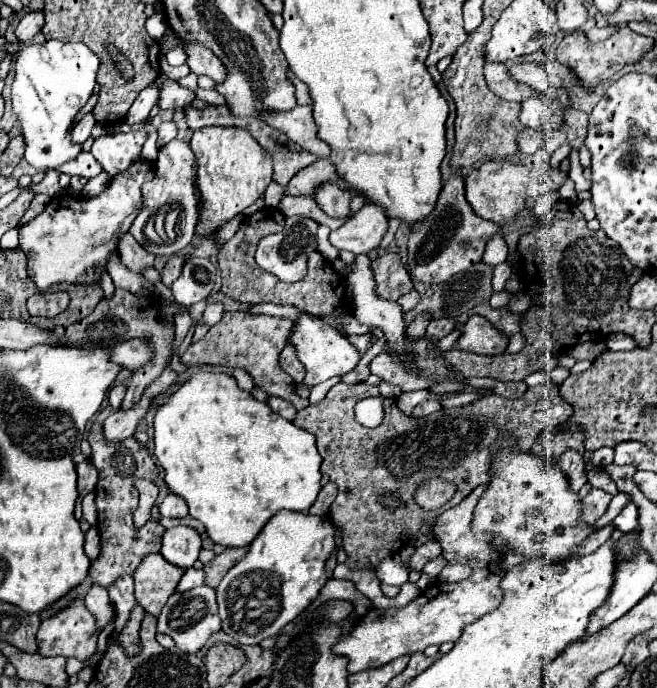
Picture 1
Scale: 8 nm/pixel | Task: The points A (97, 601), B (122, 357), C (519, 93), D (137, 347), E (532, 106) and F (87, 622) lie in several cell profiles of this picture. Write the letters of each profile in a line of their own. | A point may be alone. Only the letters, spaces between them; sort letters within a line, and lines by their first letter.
A
B D
C
E
F

